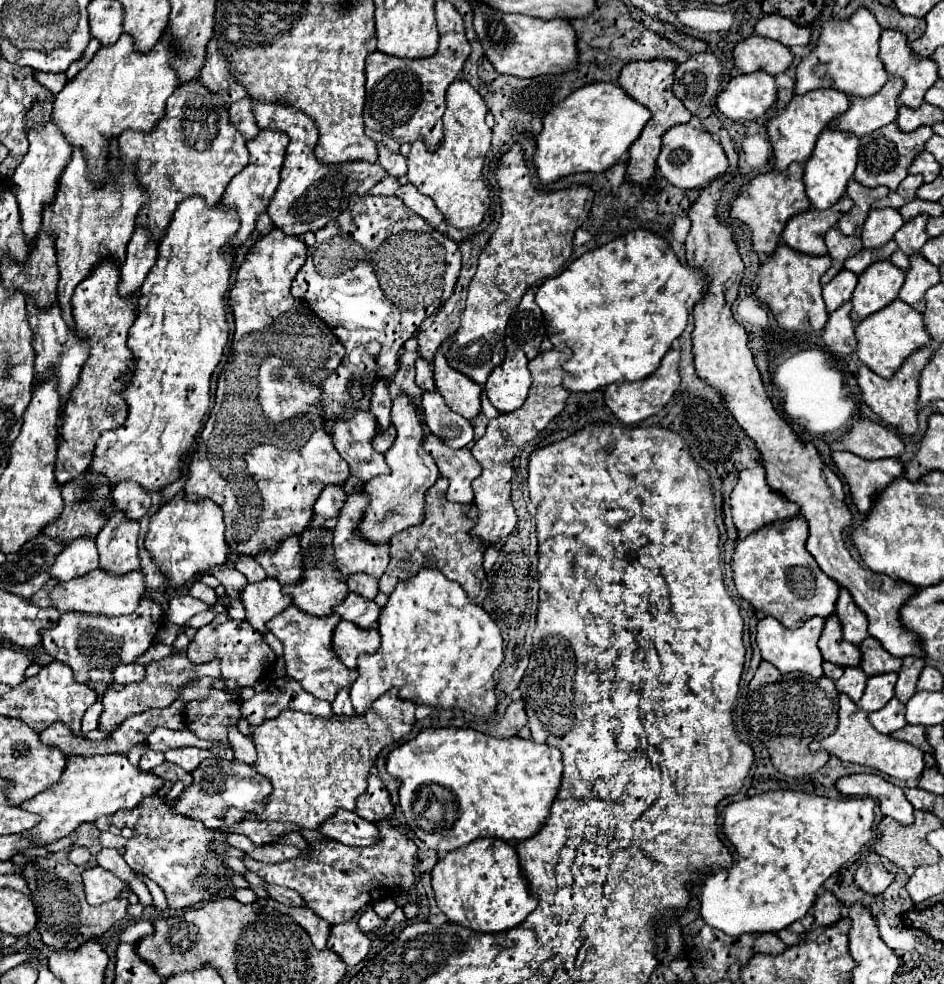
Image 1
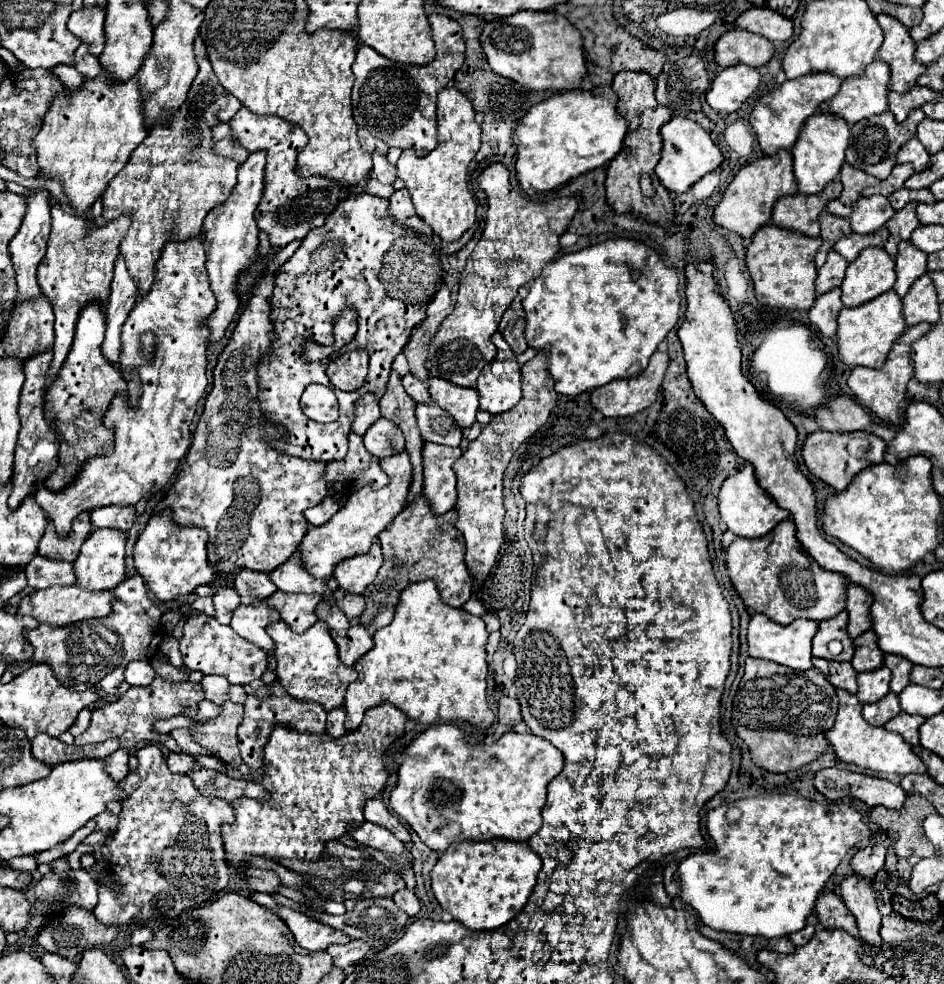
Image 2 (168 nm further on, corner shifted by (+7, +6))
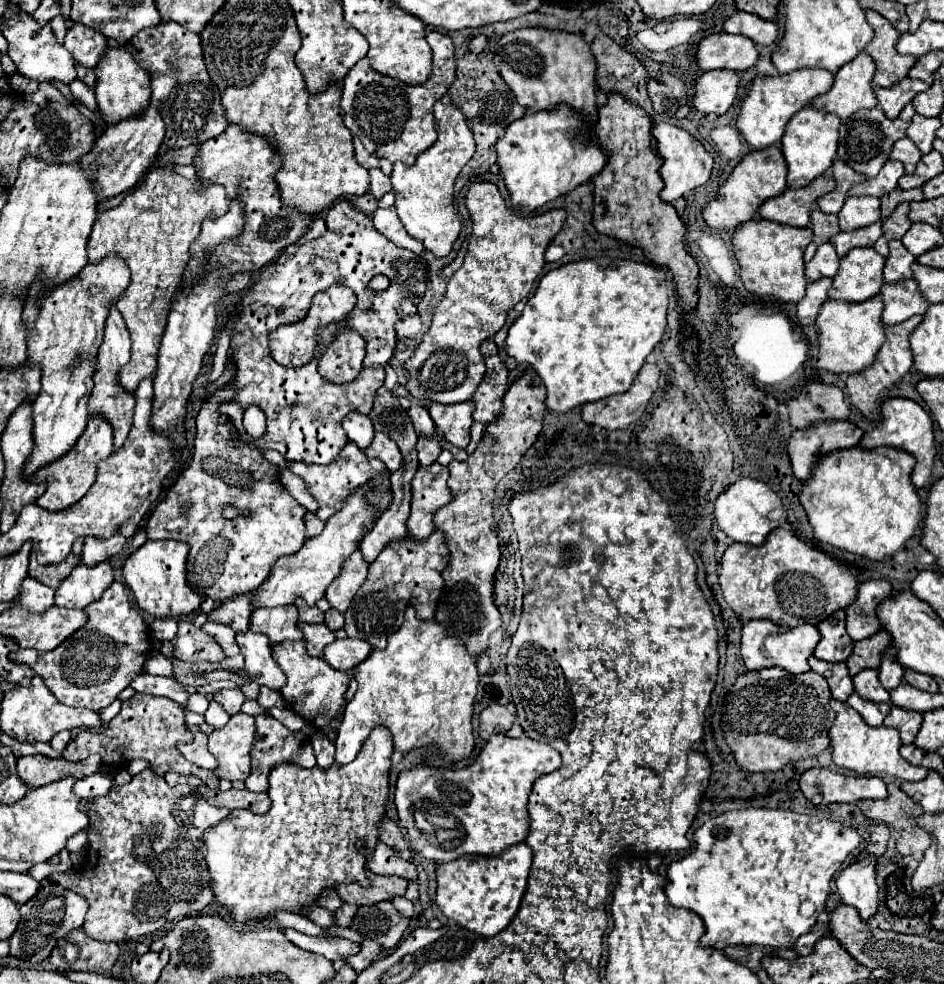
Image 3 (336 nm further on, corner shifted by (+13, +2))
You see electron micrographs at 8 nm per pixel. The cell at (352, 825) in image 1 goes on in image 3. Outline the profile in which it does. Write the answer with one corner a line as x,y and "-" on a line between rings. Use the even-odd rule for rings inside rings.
377,842
377,848
369,854
369,870
379,876
401,876
407,880
417,880
415,864
395,856
393,850
383,842

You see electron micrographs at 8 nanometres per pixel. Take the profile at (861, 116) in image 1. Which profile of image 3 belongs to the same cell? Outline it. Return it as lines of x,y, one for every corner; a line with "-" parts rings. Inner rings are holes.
861,52
855,60
847,62
837,74
833,86
817,98
817,108
837,114
841,120
849,118
861,108
875,108
877,96
873,92
875,62
869,54

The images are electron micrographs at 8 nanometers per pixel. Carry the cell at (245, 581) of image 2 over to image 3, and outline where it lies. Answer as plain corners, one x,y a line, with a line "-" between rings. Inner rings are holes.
241,594
221,602
215,610
207,614
207,620
227,624
235,630
235,634
239,634
249,628
249,616
251,616
251,594

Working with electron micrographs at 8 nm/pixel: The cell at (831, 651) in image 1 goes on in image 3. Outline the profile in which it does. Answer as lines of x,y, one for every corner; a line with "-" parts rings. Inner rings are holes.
839,610
831,618
823,620
819,624
819,632
823,638
815,648
815,658
825,662
843,662
851,656
855,642
845,630
845,610

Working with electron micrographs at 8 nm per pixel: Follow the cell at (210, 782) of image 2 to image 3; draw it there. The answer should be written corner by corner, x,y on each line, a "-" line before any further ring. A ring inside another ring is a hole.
199,786
197,792
211,804
211,806
217,806
217,808
243,808
243,810
251,810
255,814
267,814
269,808
271,808
271,798
261,792
249,792
249,790
227,790
227,792
221,792
221,790
211,790
207,786

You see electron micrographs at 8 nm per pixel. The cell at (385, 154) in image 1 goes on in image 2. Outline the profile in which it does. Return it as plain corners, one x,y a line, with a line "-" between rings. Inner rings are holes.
373,152
373,170
371,170
371,176
377,178
379,182
383,182
383,184
393,184
395,178
397,178
395,164
391,164
385,154

